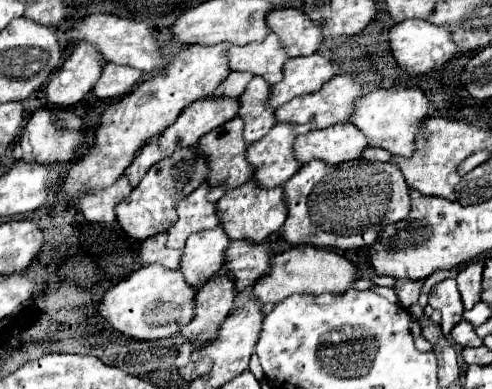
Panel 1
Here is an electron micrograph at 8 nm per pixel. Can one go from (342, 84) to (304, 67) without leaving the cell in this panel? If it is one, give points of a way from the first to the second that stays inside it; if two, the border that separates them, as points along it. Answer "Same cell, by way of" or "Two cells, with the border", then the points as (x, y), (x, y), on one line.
Two cells, with the border (275, 108), (289, 103), (292, 99), (302, 95), (319, 91), (326, 81), (335, 77), (338, 73)

